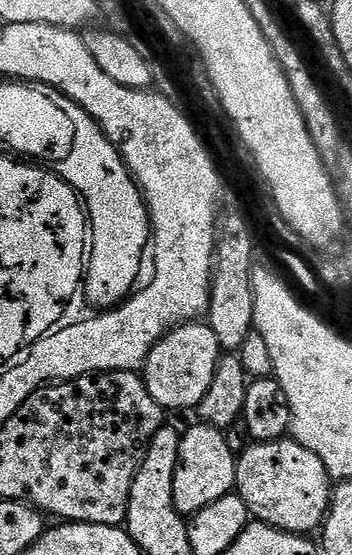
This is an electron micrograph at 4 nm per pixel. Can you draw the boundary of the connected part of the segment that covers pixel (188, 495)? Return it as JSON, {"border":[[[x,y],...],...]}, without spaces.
{"border":[[[195,424],[179,440],[179,463],[175,469],[173,502],[179,514],[190,516],[209,508],[213,500],[235,490],[235,464],[237,456],[229,450],[226,433],[215,426]]]}

